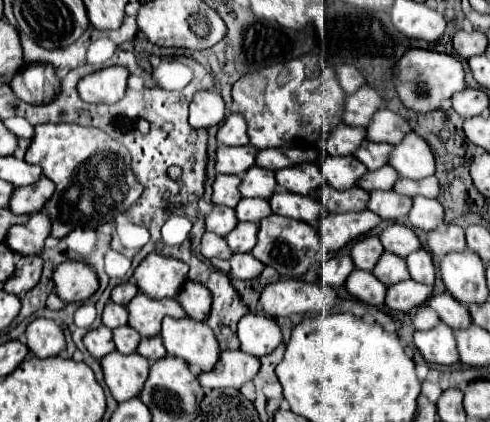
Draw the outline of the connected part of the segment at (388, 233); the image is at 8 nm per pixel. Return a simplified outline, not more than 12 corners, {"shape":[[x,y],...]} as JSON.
{"shape":[[404,224],[386,226],[382,246],[400,258],[420,248],[414,230]]}

